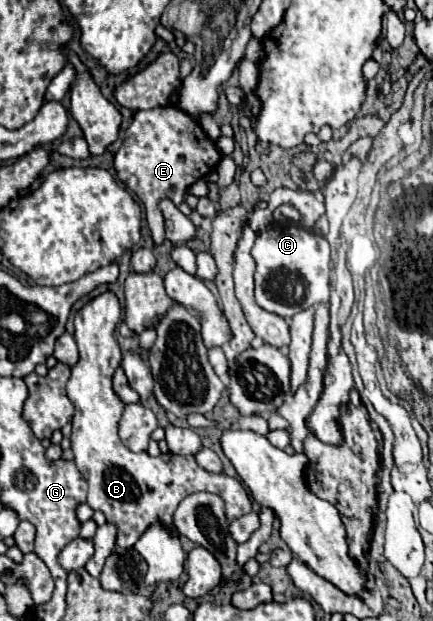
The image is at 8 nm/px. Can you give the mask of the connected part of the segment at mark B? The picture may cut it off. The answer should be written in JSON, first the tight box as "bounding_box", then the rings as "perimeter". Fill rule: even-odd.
{"bounding_box":[66,290,252,548],"perimeter":[[[112,290],[102,292],[84,304],[74,316],[74,338],[80,350],[78,362],[72,366],[70,380],[66,384],[68,398],[76,412],[72,418],[72,452],[74,462],[88,484],[86,504],[92,510],[100,510],[106,522],[118,528],[116,546],[130,548],[152,524],[160,522],[172,536],[178,536],[172,514],[176,506],[194,492],[212,492],[224,500],[226,518],[236,520],[252,510],[252,502],[242,482],[222,474],[212,474],[200,466],[192,456],[178,456],[170,452],[153,457],[146,451],[128,450],[118,436],[118,422],[124,412],[124,404],[112,390],[112,374],[122,362],[120,346],[114,338],[114,328],[120,320],[120,304]]]}

